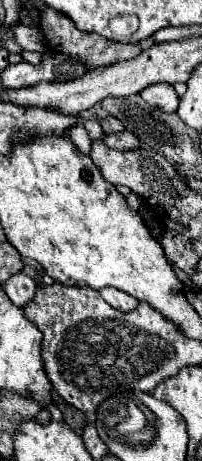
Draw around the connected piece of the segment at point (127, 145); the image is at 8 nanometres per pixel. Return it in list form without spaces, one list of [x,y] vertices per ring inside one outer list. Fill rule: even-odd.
[[[130,132],[108,134],[108,136],[104,136],[104,144],[108,144],[110,148],[116,148],[116,150],[138,150],[140,148],[138,136],[130,134]]]

